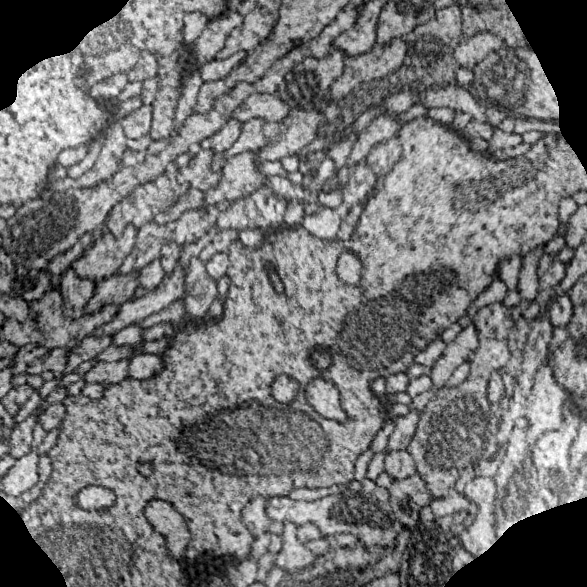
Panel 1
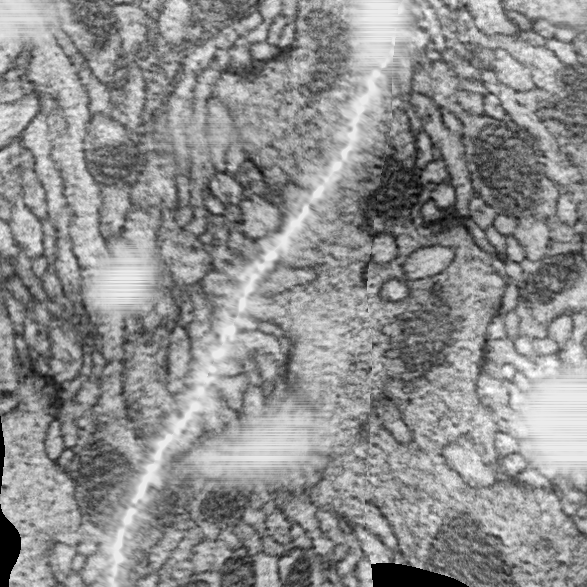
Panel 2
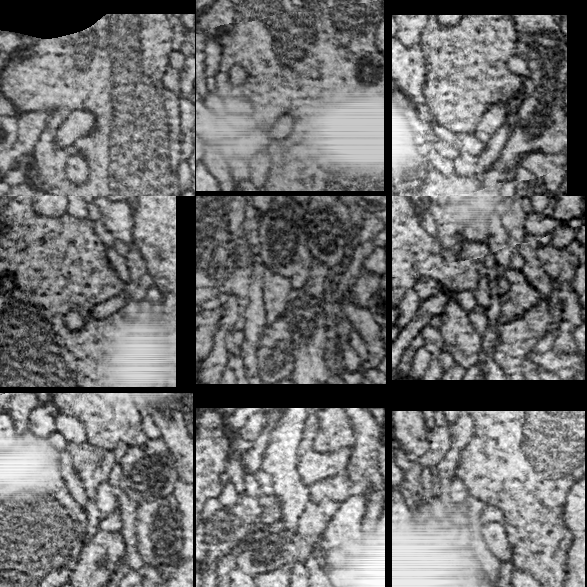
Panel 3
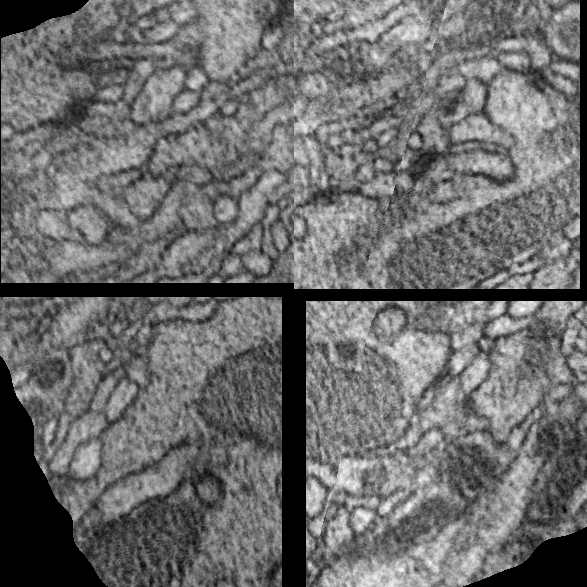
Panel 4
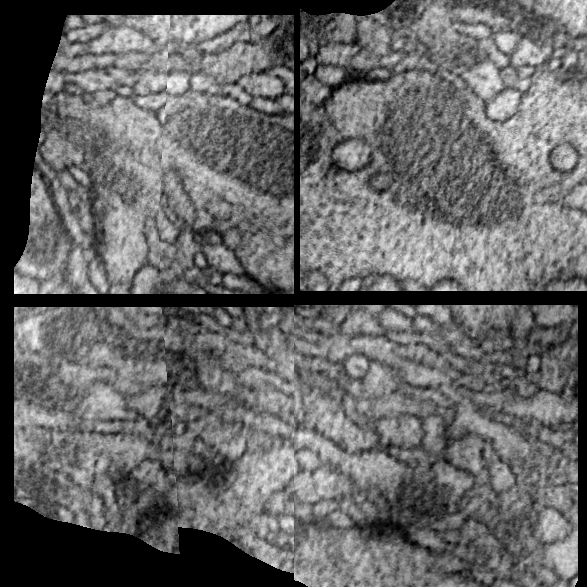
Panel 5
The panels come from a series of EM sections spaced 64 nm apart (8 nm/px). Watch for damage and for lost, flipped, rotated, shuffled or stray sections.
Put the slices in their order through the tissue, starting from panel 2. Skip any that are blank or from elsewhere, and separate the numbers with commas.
2, 1, 5, 4, 3

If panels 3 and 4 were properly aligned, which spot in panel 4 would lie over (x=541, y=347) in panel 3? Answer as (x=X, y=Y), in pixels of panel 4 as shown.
(x=193, y=176)

